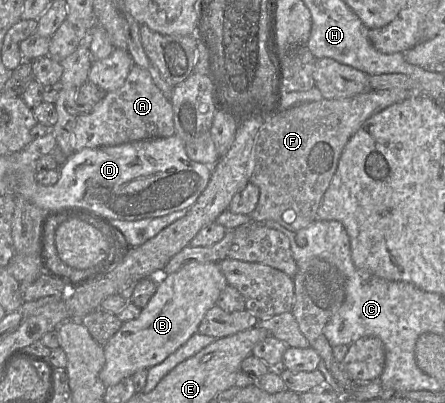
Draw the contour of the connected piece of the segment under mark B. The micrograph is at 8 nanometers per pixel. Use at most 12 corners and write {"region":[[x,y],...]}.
{"region":[[217,262],[162,274],[104,345],[106,387],[164,361],[227,286]]}

